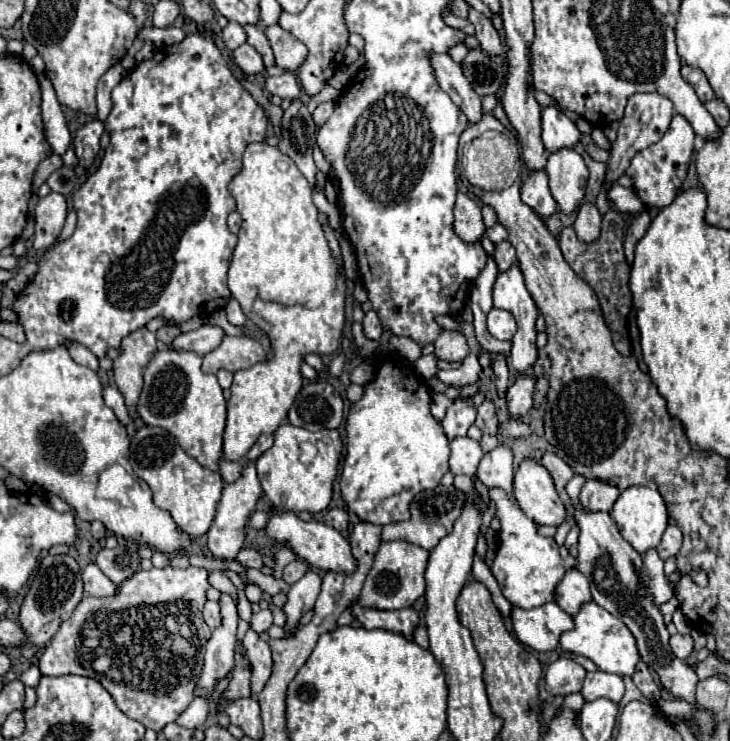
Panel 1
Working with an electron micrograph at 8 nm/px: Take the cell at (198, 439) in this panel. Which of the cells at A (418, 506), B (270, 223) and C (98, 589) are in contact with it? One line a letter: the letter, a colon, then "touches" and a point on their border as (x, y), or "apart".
A: apart
B: touches (223, 430)
C: apart

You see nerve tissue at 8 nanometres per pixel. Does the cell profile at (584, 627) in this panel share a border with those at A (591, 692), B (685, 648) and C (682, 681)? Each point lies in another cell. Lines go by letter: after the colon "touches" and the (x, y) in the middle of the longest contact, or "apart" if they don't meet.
A: touches (610, 672)
B: apart
C: touches (621, 621)

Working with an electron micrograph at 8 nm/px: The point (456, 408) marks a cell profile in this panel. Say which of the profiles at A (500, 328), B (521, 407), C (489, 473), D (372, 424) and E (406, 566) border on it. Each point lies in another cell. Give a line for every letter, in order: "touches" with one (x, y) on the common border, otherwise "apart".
A: apart
B: apart
C: apart
D: touches (443, 431)
E: apart

